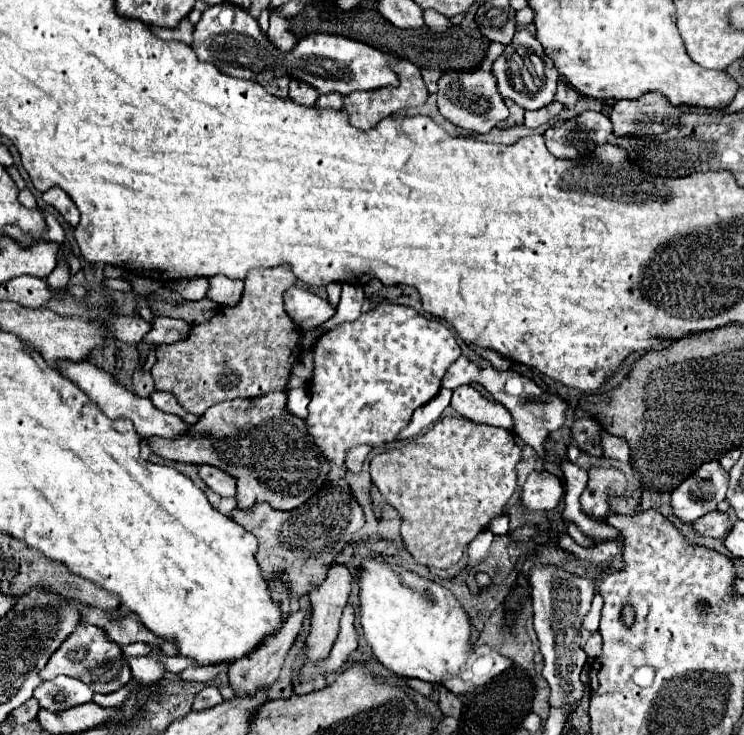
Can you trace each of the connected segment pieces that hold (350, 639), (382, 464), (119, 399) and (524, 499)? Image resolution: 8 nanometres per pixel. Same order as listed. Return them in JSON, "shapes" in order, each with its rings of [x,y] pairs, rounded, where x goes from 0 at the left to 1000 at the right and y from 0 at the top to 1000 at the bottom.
{"shapes":[[[[466,820],[458,837],[458,859],[456,859],[456,869],[445,886],[445,891],[440,897],[431,897],[426,905],[410,905],[407,907],[407,918],[445,918],[448,913],[453,913],[472,891],[472,886],[480,883],[483,875],[483,864],[477,859],[477,831],[474,823]]],[[[595,567],[571,592],[504,619],[499,624],[496,644],[517,682],[531,687],[542,703],[542,744],[563,769],[601,774],[617,763],[622,747],[641,731],[641,725],[647,725],[663,703],[676,698],[676,687],[695,663],[692,633],[698,627],[700,611],[692,605],[684,586],[660,578],[644,578],[622,567]]],[[[77,491],[77,499],[79,499],[79,507],[85,513],[90,513],[93,518],[98,518],[112,535],[117,535],[122,540],[125,548],[133,551],[133,556],[155,570],[155,567],[165,567],[165,570],[173,570],[179,573],[181,578],[181,586],[192,595],[192,597],[203,597],[203,595],[219,595],[219,597],[235,597],[235,595],[243,595],[243,592],[251,592],[257,578],[251,578],[243,567],[238,565],[230,565],[230,562],[222,562],[216,556],[211,556],[203,543],[192,543],[192,540],[184,540],[181,535],[171,532],[165,524],[160,524],[147,507],[141,507],[138,502],[117,494],[117,491]]],[[[716,641],[708,657],[703,660],[698,684],[708,695],[738,695],[754,684],[754,676],[757,676],[757,663],[746,646],[735,641],[730,644]]]]}

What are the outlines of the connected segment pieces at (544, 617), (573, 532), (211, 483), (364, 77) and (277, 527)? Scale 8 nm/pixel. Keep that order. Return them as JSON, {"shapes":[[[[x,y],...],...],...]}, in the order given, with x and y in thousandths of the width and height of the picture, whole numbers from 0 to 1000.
{"shapes":[[[[719,769],[711,785],[714,815],[716,815],[716,853],[724,869],[724,886],[730,891],[730,924],[738,929],[738,962],[759,965],[767,973],[778,954],[786,948],[789,937],[781,927],[781,910],[789,899],[789,891],[781,880],[781,842],[789,837],[797,815],[800,793],[794,788],[759,780],[743,769]]],[[[759,709],[759,720],[762,720],[762,725],[778,739],[778,741],[784,741],[784,744],[792,744],[792,741],[800,741],[797,736],[792,736],[778,720],[776,720],[776,714],[773,712],[767,712],[767,709]]],[[[270,633],[267,649],[278,657],[278,663],[284,663],[297,676],[316,676],[319,671],[316,649],[310,649],[308,644],[300,644],[297,638],[289,638],[284,633]]],[[[294,4],[273,15],[270,29],[262,34],[257,64],[270,83],[286,86],[297,99],[337,107],[351,116],[386,102],[399,110],[413,110],[413,116],[423,118],[429,129],[448,124],[469,129],[474,124],[496,124],[536,113],[534,102],[520,88],[526,80],[531,80],[528,75],[512,72],[499,61],[483,59],[461,48],[418,45],[405,50],[388,72],[380,72],[370,67],[370,61],[364,61],[348,31],[335,20],[335,15],[310,4]]],[[[461,652],[437,660],[402,693],[372,695],[359,684],[348,684],[332,695],[316,690],[310,706],[324,717],[332,717],[348,733],[343,761],[348,763],[359,793],[367,799],[370,782],[378,780],[378,793],[386,796],[394,815],[413,810],[423,796],[429,796],[429,790],[434,790],[434,785],[440,785],[440,774],[450,769],[450,755],[474,736],[477,725],[491,712],[488,695]]]]}

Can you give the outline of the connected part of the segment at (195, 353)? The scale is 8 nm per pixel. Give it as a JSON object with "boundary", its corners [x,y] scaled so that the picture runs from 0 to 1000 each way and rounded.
{"boundary":[[[378,361],[364,366],[337,366],[327,385],[329,393],[321,415],[294,418],[294,423],[281,437],[259,442],[257,456],[251,461],[211,472],[211,491],[203,502],[208,529],[233,535],[241,551],[257,562],[273,565],[276,556],[297,546],[310,546],[319,540],[340,543],[370,529],[380,532],[386,527],[391,499],[399,488],[399,464],[405,461],[405,448],[383,426],[380,399],[399,385],[399,377],[391,371],[388,361]]]}

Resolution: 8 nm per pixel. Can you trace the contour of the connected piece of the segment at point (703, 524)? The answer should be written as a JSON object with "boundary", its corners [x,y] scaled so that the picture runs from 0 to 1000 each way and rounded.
{"boundary":[[[950,698],[948,703],[942,703],[940,709],[931,712],[931,722],[948,731],[974,731],[977,725],[977,701],[974,698]]]}

